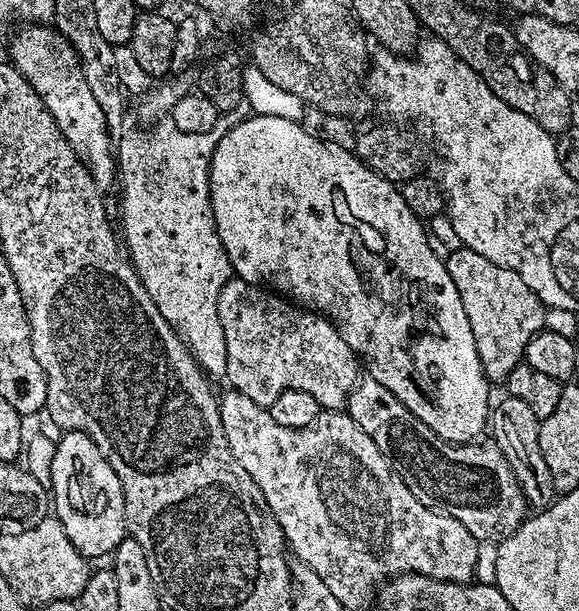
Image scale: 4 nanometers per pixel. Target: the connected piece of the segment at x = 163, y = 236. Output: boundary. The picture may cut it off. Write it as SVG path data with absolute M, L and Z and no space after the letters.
M222 116L210 132L182 132L172 121L160 120L149 134L125 128L118 135L118 182L124 185L124 199L120 202L124 209L123 243L158 312L184 339L200 369L212 380L226 375L226 336L222 332L222 320L218 320L218 296L233 273L214 224L210 170L214 148L218 148L218 140L222 140L229 125L229 119Z

